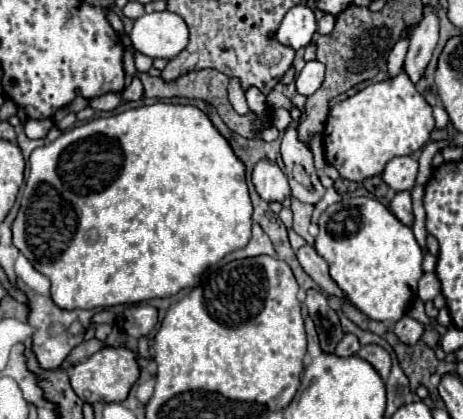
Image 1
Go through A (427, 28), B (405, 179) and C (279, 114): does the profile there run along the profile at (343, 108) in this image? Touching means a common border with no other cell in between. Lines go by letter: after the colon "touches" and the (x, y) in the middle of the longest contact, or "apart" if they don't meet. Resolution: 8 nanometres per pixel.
A: touches (408, 76)
B: touches (395, 157)
C: apart

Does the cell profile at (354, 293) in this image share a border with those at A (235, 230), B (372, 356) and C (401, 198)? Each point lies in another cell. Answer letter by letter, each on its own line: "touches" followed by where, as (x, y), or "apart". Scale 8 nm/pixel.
A: apart
B: apart
C: touches (398, 218)

